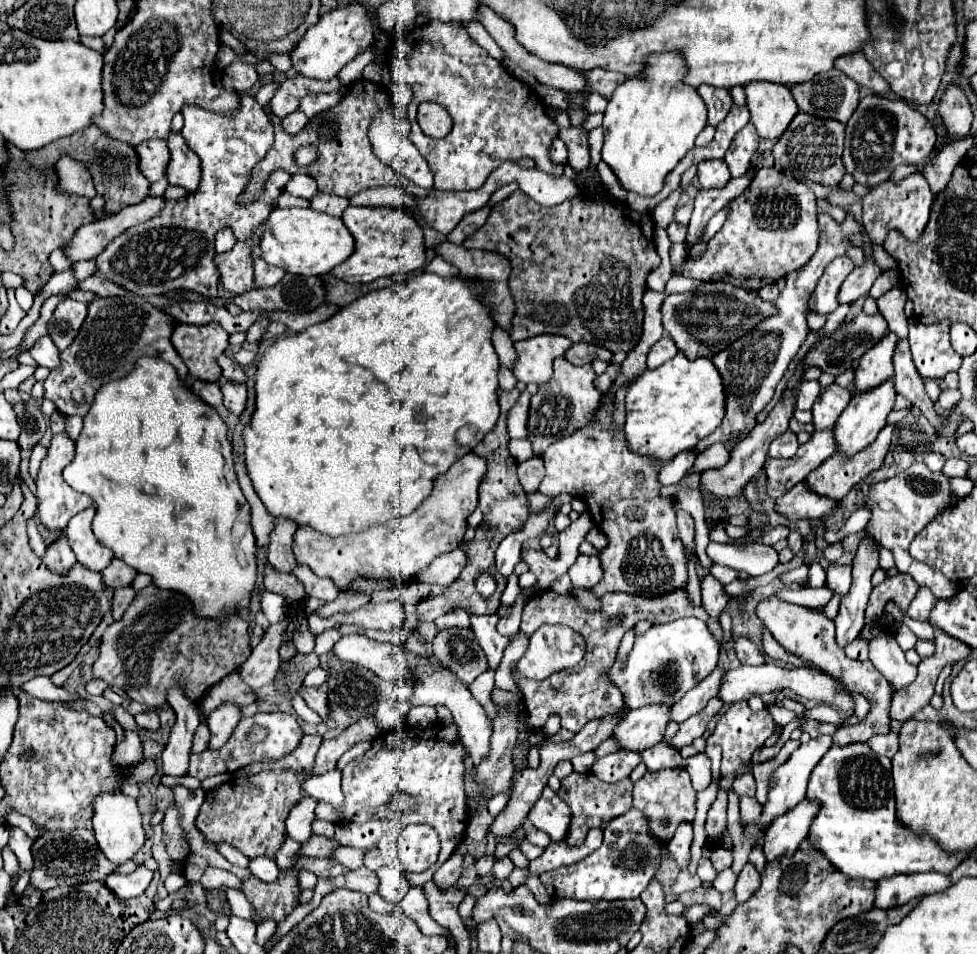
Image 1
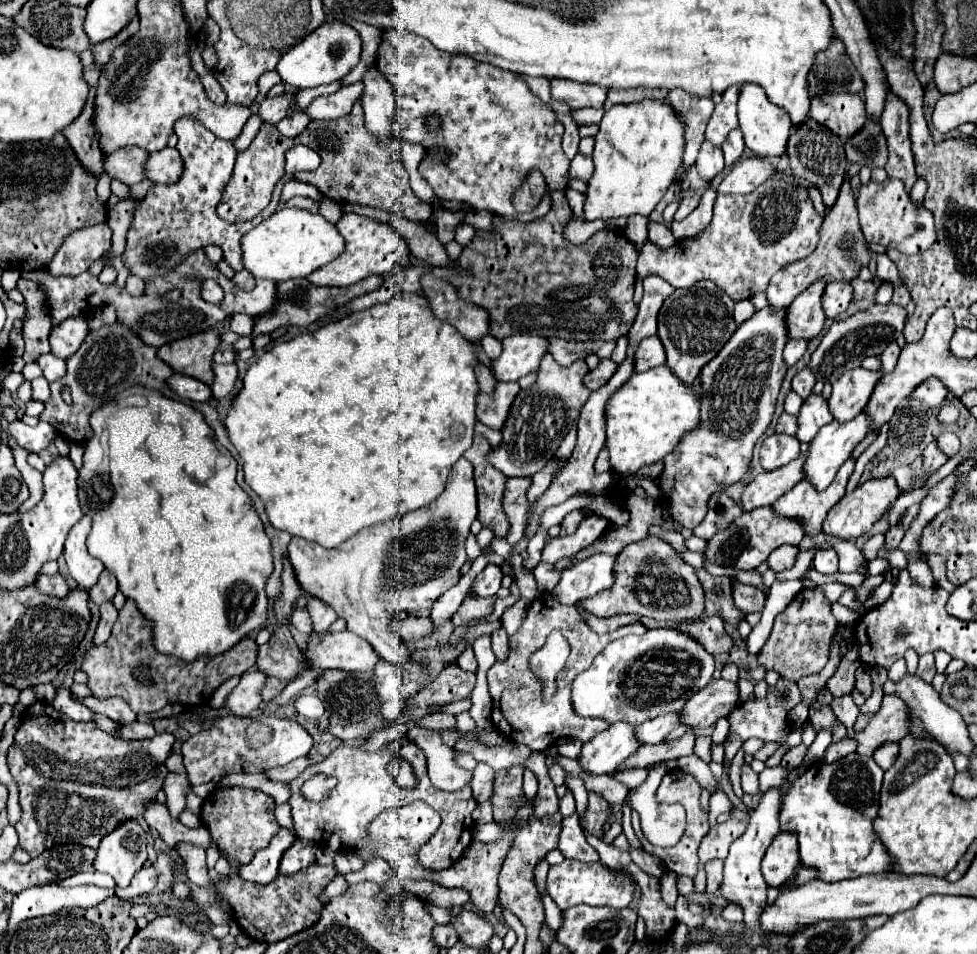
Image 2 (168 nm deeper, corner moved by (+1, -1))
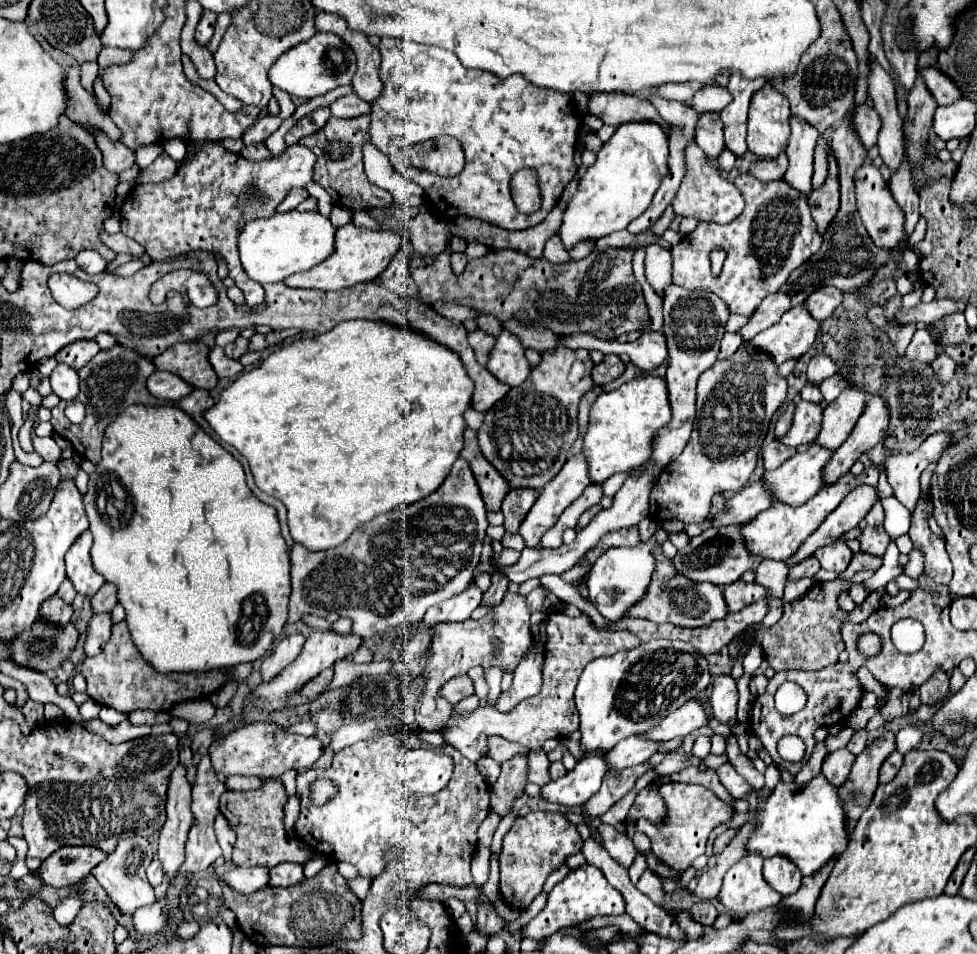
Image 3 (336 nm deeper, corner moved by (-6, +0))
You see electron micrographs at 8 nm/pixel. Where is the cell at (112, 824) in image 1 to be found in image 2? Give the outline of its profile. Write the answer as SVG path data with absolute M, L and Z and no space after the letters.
M126 821L102 839L94 859L94 869L112 875L118 887L128 887L144 861L146 831L138 821Z

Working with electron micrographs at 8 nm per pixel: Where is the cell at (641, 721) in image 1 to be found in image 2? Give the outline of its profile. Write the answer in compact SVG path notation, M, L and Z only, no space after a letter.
M614 723L582 745L578 763L586 775L610 775L638 747L634 727L628 723Z

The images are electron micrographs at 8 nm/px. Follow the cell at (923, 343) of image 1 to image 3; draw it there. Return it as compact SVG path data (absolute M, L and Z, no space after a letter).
M871 394L867 398L867 406L859 422L855 424L855 430L851 432L847 442L839 446L835 458L831 458L831 462L827 464L827 484L835 482L845 472L849 472L863 452L875 448L887 436L887 426L889 426L889 406L881 394Z

